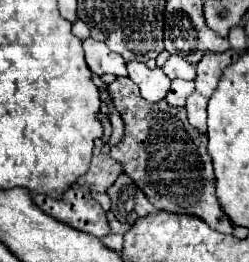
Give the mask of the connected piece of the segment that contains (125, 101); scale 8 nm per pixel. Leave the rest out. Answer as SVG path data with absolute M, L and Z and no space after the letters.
M117 78L111 82L109 94L125 122L125 136L121 144L111 148L109 156L121 164L123 172L129 174L137 186L141 186L147 200L173 214L197 216L217 232L233 234L233 224L219 208L215 196L215 174L207 152L207 136L189 126L185 110L169 106L165 100L149 104L141 98L131 78Z

